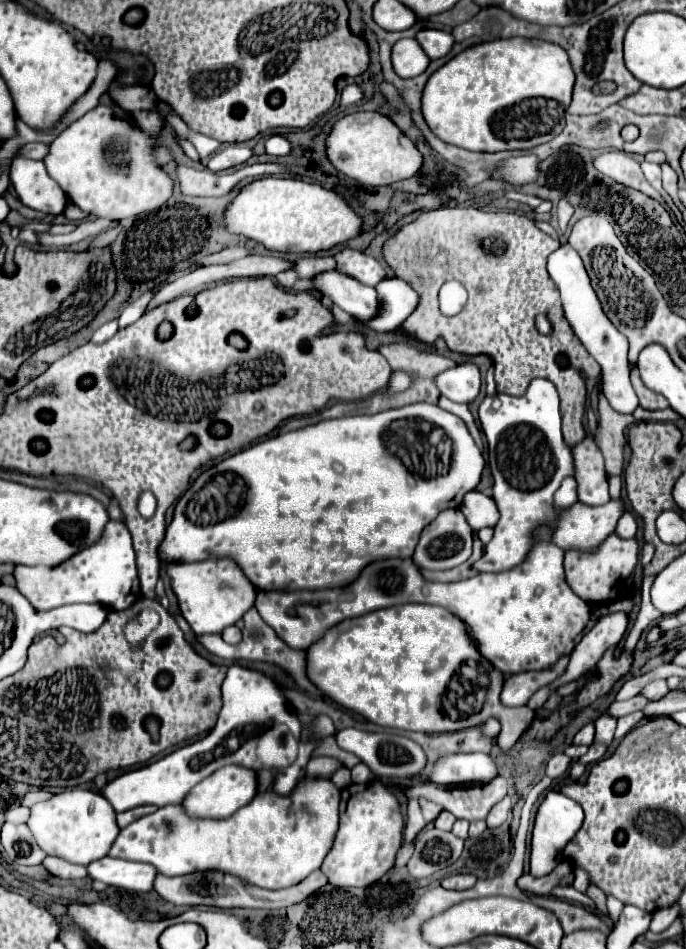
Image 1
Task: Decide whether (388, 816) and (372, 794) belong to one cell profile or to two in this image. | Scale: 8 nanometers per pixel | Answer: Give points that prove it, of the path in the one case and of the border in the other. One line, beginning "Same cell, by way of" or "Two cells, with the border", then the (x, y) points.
Same cell, by way of (379, 804)

